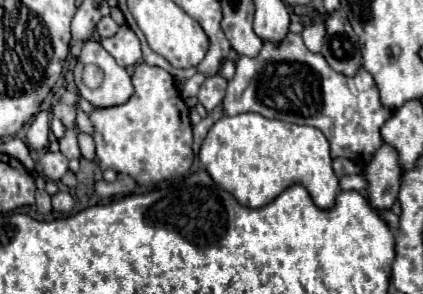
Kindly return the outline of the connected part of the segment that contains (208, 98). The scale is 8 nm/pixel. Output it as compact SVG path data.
M216 74L216 76L206 78L206 82L204 82L202 88L200 88L198 100L200 100L200 104L202 104L208 112L212 112L212 110L222 102L224 94L226 94L226 80L224 80L220 74Z

